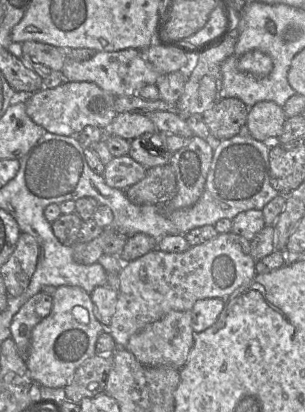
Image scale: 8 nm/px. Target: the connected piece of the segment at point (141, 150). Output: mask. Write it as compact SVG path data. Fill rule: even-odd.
M160 133L154 134L151 143L148 145L144 142L145 138L137 137L130 142L129 156L145 168L168 164L173 153L170 153L165 148L163 135Z

